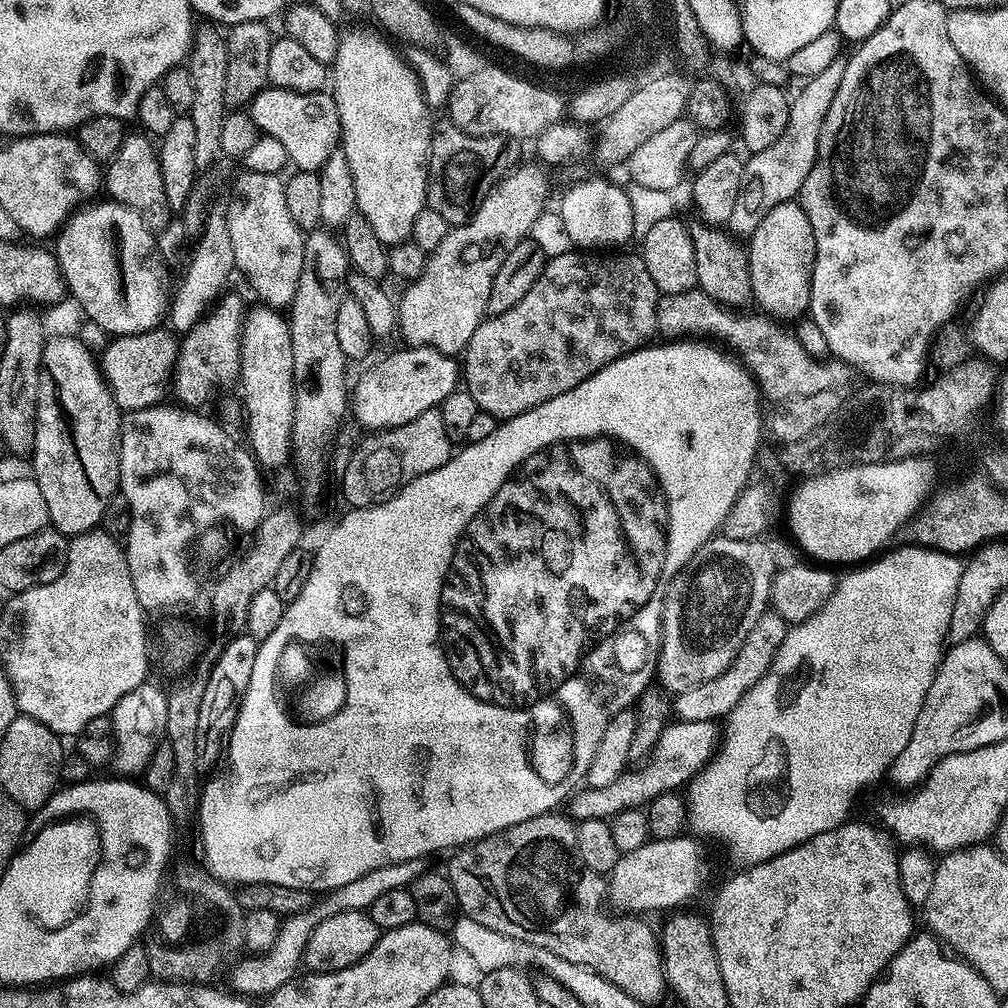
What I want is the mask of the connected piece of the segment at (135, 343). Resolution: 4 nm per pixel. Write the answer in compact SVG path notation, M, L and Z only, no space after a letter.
M164 326L152 328L149 332L112 338L102 353L102 371L118 407L133 412L161 403L167 397L164 396L167 392L169 395L179 354L180 340L177 333Z

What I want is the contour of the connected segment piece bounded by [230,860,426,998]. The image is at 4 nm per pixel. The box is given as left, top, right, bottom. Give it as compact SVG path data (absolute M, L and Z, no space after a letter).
M407 860L394 862L390 866L378 866L378 870L370 870L370 874L362 874L362 878L354 878L354 882L346 882L346 886L338 886L325 891L324 900L317 899L302 911L283 917L280 921L278 936L274 938L274 946L270 946L263 954L248 954L245 960L237 959L231 965L231 968L233 967L231 991L245 998L271 996L301 971L306 942L310 942L310 934L314 934L314 930L323 920L334 918L334 914L343 912L365 911L370 906L374 906L374 901L382 894L412 885L425 870L424 860Z

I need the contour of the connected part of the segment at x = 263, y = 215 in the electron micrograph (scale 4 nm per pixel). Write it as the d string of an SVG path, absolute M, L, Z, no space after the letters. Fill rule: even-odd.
M244 172L236 181L232 184L232 193L228 196L228 208L224 212L226 226L229 227L231 245L234 246L234 262L235 271L237 273L244 272L244 276L248 279L248 284L261 296L263 303L267 307L275 308L277 310L284 310L291 305L294 294L298 290L298 278L302 274L302 258L304 257L304 237L305 233L299 228L294 222L294 218L291 217L291 212L288 209L288 204L286 200L286 194L284 193L284 183L283 179L276 176L271 176L268 172Z

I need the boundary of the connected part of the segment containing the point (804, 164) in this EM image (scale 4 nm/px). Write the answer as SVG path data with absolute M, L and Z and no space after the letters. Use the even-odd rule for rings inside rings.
M847 59L835 60L826 66L826 70L822 70L822 74L814 74L803 81L804 89L791 97L786 130L782 130L778 142L774 142L774 146L766 146L766 150L751 153L743 161L741 185L738 186L738 194L735 195L734 206L726 223L727 231L733 237L750 238L754 230L758 230L758 222L762 222L762 218L766 218L774 206L787 204L799 197L816 161L820 131L830 110L830 102L834 102L834 94L838 86L842 86L842 74L846 74L847 65Z

